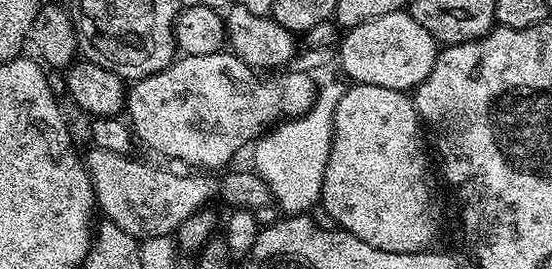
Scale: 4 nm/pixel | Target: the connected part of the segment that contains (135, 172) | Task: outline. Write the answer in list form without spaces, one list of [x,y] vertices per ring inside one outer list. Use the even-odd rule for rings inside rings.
[[[93,145],[89,152],[84,152],[85,171],[93,186],[95,207],[101,211],[108,222],[119,225],[123,233],[138,241],[172,236],[177,227],[182,225],[196,211],[212,204],[217,191],[229,209],[244,209],[256,212],[257,207],[270,206],[269,187],[252,169],[246,171],[230,170],[218,185],[209,173],[189,173],[176,175],[173,171],[160,171],[157,167],[148,167],[137,159],[129,159],[128,154],[111,153],[107,149]]]

